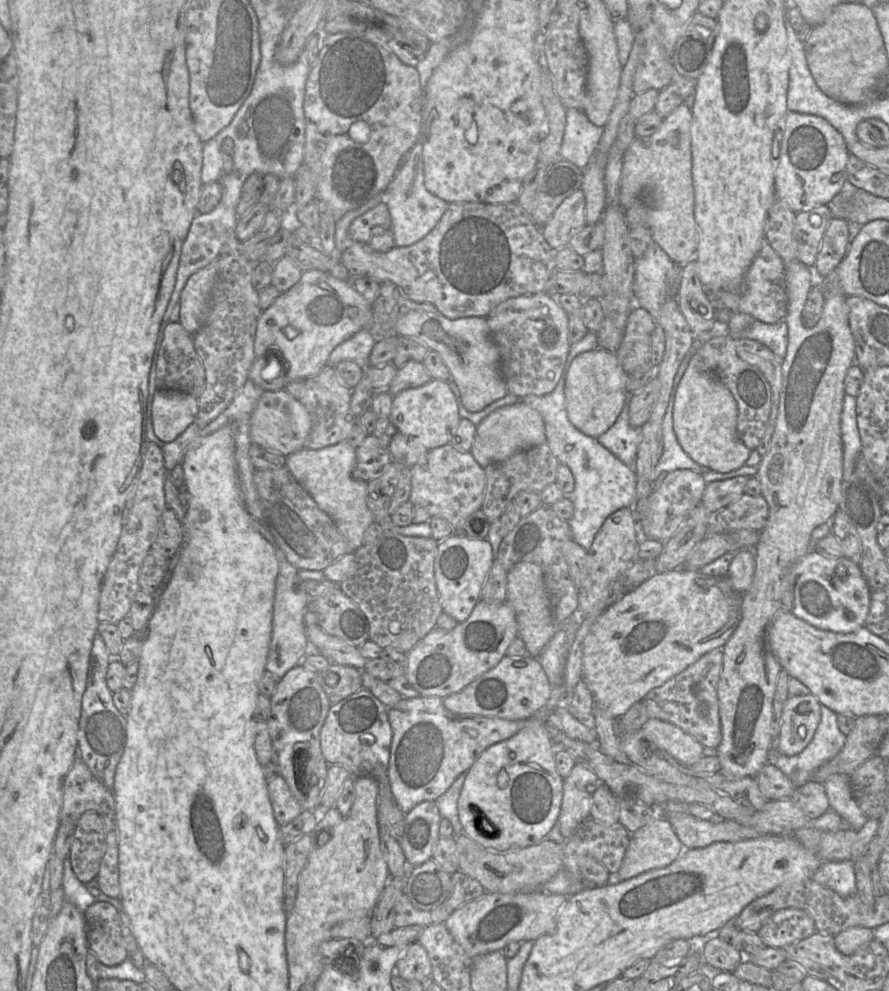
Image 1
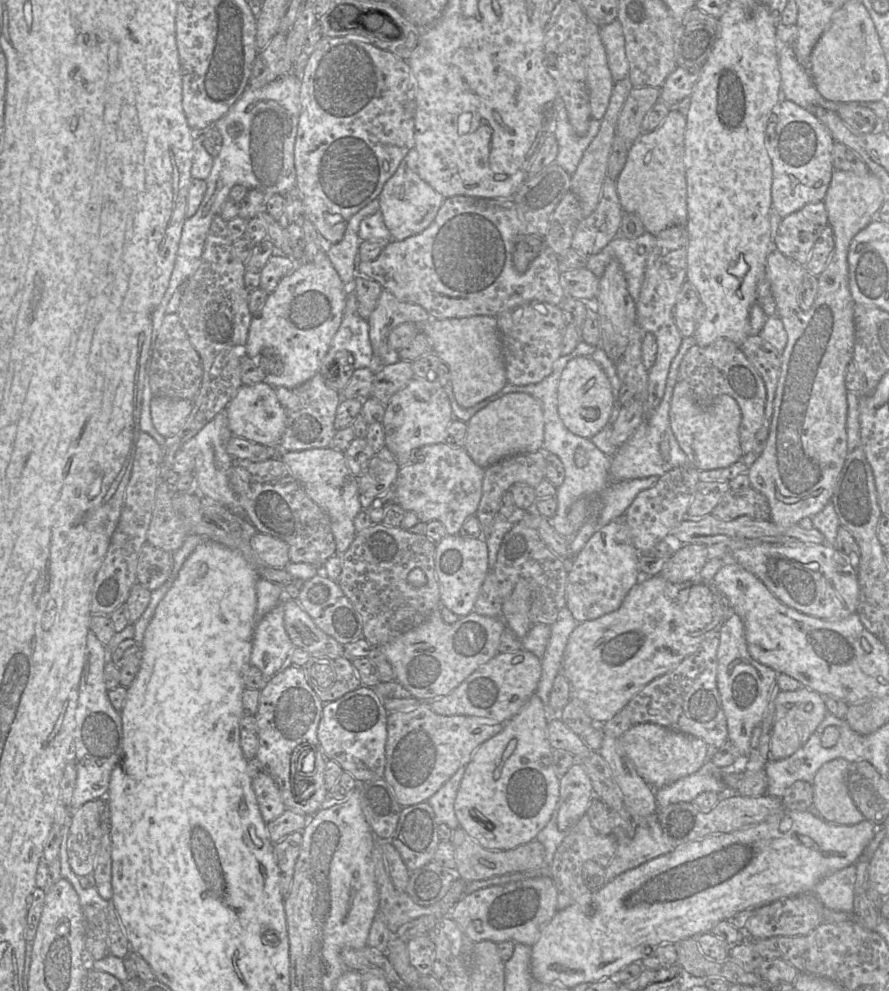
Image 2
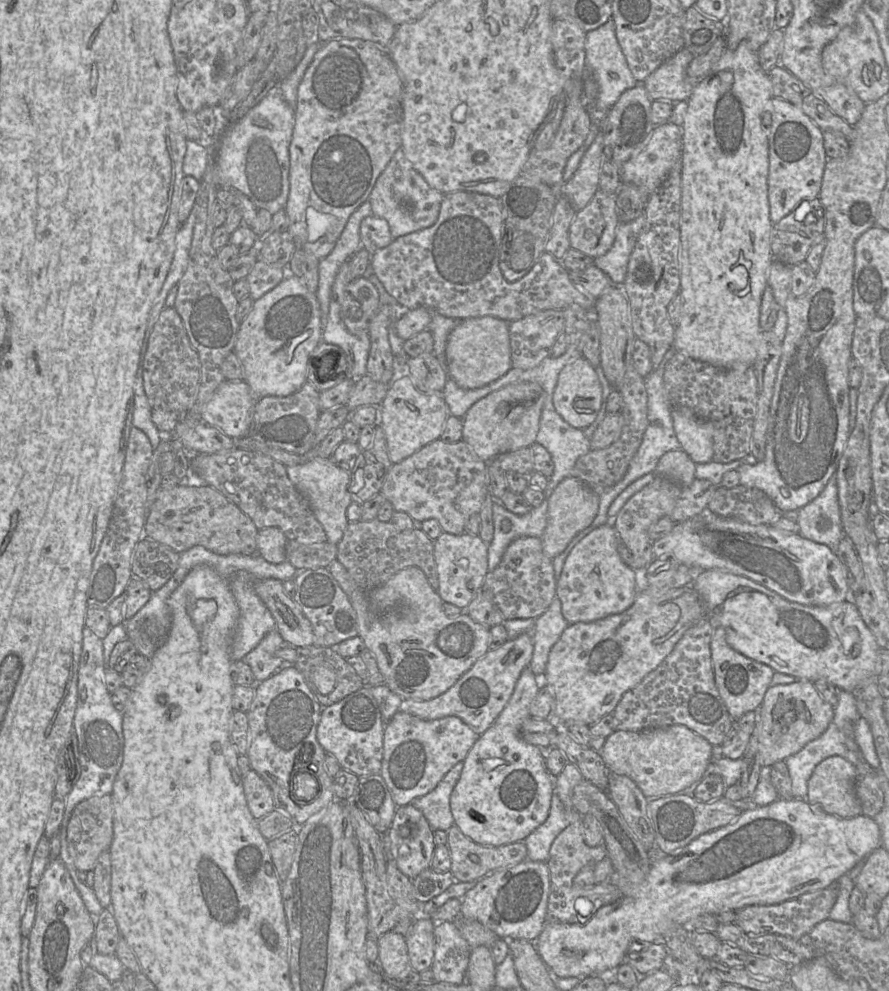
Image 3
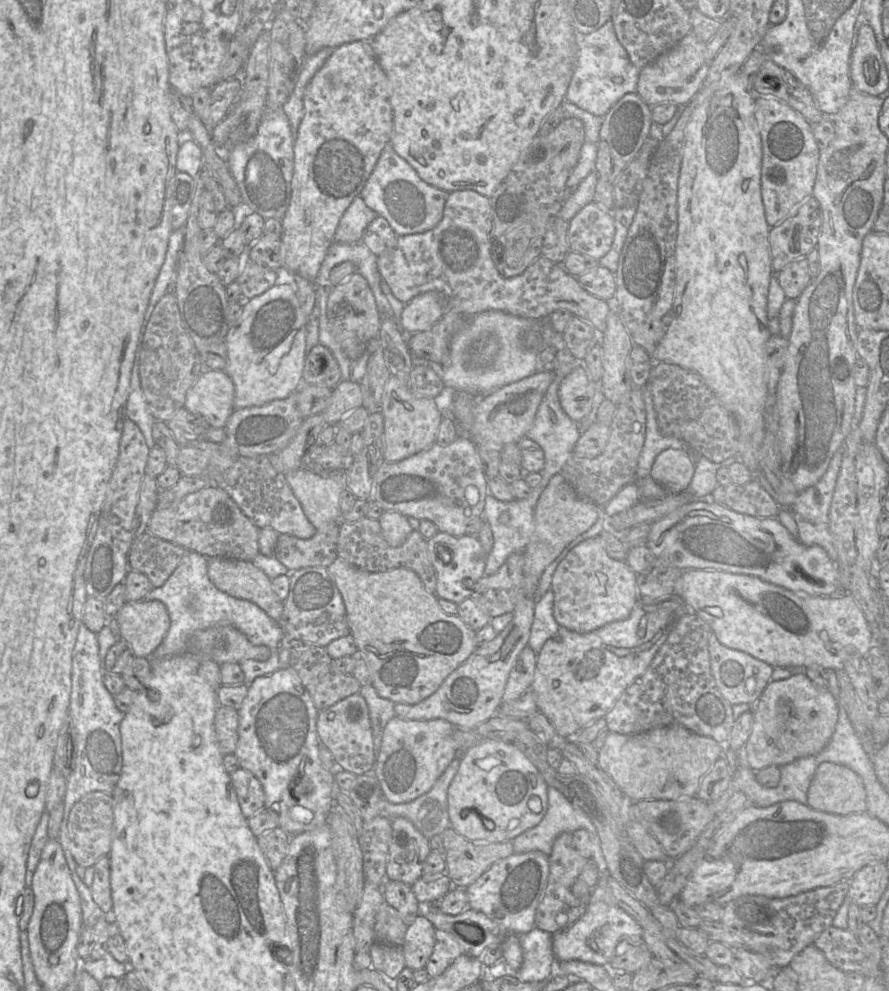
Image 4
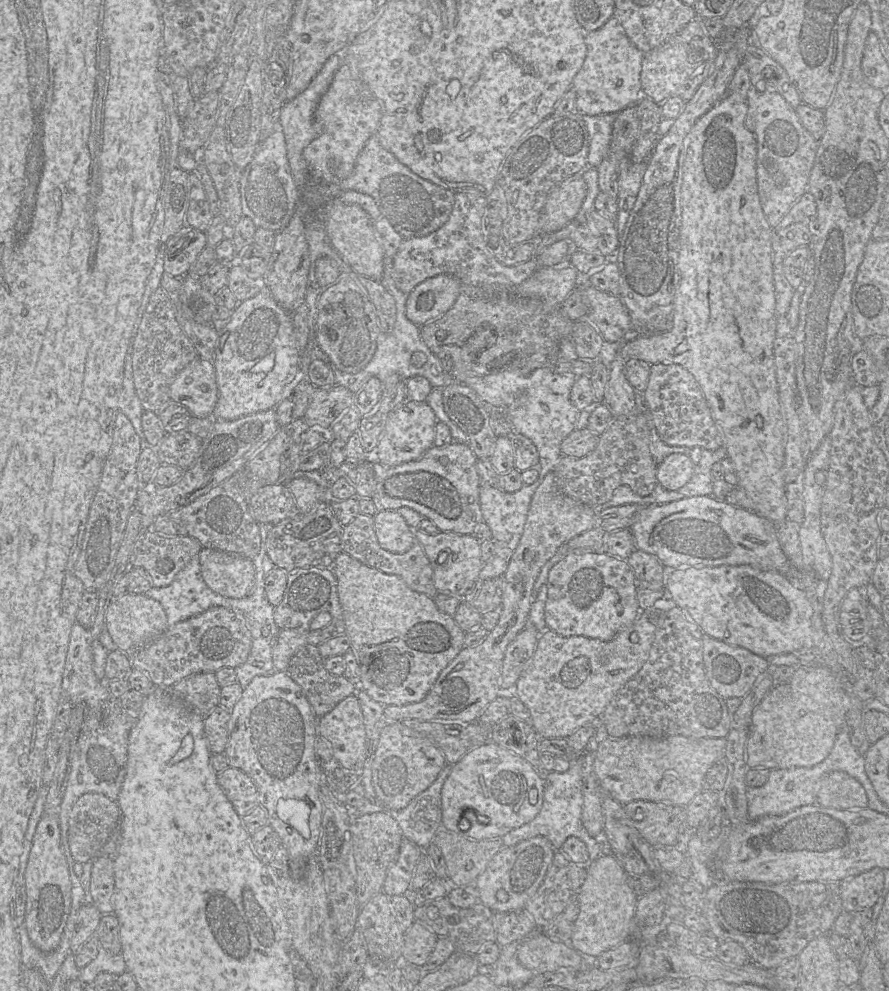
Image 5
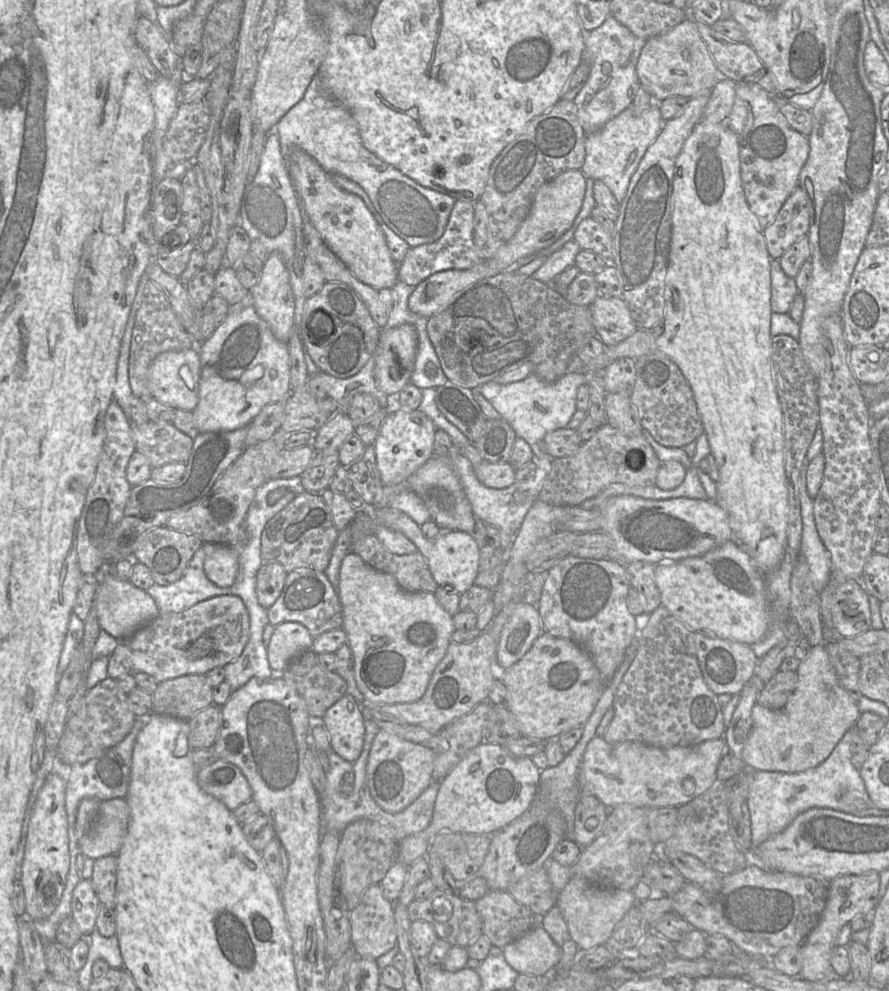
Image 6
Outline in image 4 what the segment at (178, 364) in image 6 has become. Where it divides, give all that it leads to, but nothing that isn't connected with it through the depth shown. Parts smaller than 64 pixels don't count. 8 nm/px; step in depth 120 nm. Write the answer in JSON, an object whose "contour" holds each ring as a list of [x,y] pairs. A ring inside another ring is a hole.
{"contour":[[[204,369],[187,391],[184,408],[194,415],[200,415],[210,426],[224,429],[230,415],[235,411],[234,395],[234,383],[224,371]]]}

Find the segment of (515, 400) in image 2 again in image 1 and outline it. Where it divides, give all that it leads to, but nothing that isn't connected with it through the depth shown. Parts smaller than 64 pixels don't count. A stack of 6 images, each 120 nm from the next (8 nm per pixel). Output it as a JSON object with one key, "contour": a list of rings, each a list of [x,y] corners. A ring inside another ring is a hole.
{"contour":[[[517,403],[495,409],[476,425],[470,453],[484,468],[491,463],[503,461],[518,451],[545,442],[545,425],[541,414],[526,404]]]}

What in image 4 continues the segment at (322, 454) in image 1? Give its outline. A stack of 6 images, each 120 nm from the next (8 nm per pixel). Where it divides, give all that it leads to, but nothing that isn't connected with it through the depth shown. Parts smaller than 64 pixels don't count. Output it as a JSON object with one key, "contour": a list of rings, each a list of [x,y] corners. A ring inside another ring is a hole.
{"contour":[[[299,469],[288,473],[286,479],[306,517],[317,530],[341,522],[340,497],[346,487],[346,471],[343,478],[333,478]]]}

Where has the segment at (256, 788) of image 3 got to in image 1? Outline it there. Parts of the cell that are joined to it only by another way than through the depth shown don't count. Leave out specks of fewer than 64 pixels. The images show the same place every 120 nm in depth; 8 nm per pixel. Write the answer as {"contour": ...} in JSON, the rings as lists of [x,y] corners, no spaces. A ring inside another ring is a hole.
{"contour":[[[277,775],[267,781],[267,790],[278,826],[286,825],[303,811],[302,806],[291,794],[288,785],[281,776]]]}

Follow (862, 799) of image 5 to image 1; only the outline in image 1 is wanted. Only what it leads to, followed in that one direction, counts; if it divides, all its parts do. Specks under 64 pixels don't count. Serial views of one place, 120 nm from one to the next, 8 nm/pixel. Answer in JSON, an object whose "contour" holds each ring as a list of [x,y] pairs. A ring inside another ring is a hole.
{"contour":[[[833,774],[823,784],[830,809],[843,818],[853,830],[859,830],[867,821],[867,817],[854,801],[849,776]]]}

